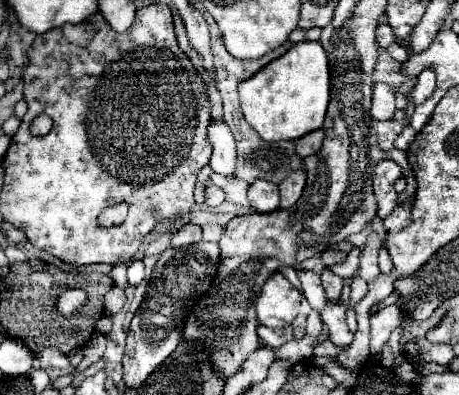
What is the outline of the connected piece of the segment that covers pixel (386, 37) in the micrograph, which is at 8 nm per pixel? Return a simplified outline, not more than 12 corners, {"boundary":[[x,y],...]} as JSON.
{"boundary":[[388,23],[378,25],[376,35],[382,49],[398,43]]}

